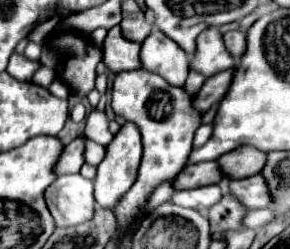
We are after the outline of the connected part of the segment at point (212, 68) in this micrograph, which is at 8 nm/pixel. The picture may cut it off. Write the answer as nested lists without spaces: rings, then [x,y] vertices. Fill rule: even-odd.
[[[206,27],[198,35],[198,53],[190,59],[190,69],[198,69],[206,77],[226,71],[236,65],[236,59],[226,53],[226,45],[218,27]]]

